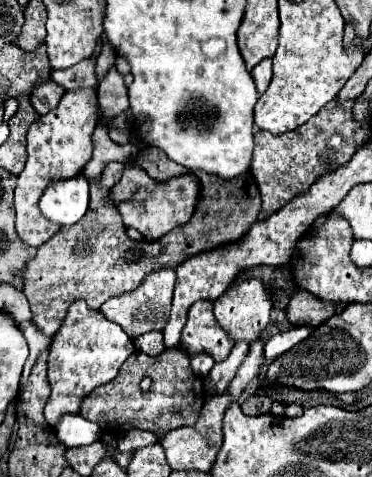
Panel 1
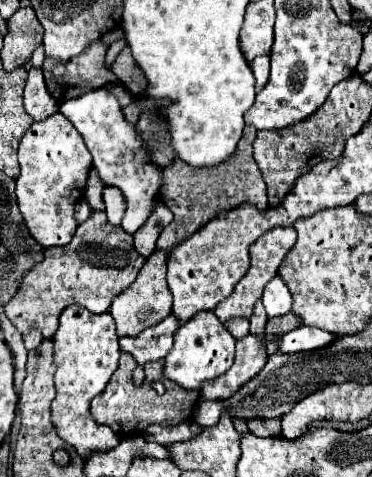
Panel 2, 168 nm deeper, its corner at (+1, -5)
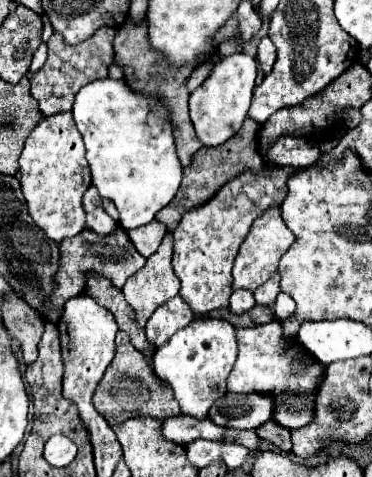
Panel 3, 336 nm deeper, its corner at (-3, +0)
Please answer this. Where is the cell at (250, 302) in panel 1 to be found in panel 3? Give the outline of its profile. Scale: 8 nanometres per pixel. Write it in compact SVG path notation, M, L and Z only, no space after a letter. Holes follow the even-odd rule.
M266 209L266 213L262 213L262 217L258 217L254 221L254 225L250 227L250 233L246 235L246 241L240 245L238 257L234 261L234 289L250 289L256 291L262 283L266 283L272 273L278 269L278 261L280 257L290 249L290 245L294 243L294 235L290 233L290 229L286 227L286 223L280 217L280 209Z

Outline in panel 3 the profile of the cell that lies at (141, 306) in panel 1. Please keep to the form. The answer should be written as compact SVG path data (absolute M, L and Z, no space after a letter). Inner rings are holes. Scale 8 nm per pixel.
M166 233L158 251L154 255L150 255L146 259L146 265L126 281L126 285L122 287L122 293L124 293L126 301L130 301L132 309L136 311L138 325L144 327L146 321L150 319L150 315L156 311L156 307L170 301L174 295L178 295L178 291L180 291L180 281L172 269L172 233Z

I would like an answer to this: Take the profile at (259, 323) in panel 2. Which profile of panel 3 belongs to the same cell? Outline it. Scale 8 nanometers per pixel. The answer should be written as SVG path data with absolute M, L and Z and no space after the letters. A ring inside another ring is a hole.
M276 271L274 277L270 277L270 281L266 281L266 285L260 285L254 291L254 297L256 297L258 305L274 305L278 293L280 293L280 281L278 281L278 271Z

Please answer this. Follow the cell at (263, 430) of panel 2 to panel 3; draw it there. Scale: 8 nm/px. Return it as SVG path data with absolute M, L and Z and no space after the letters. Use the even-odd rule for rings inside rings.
M266 421L264 425L260 425L258 429L256 429L256 435L260 437L260 439L264 439L264 441L268 441L268 443L272 443L272 445L276 445L280 451L290 451L292 449L292 441L290 441L290 431L288 429L282 429L282 427L278 427L274 421L270 423L270 421Z

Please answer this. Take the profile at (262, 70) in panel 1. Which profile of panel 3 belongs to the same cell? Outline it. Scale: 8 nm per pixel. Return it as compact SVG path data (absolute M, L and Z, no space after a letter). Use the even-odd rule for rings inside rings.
M264 37L258 45L258 59L262 63L262 71L268 75L272 71L272 65L276 61L276 47L270 41L270 37Z

